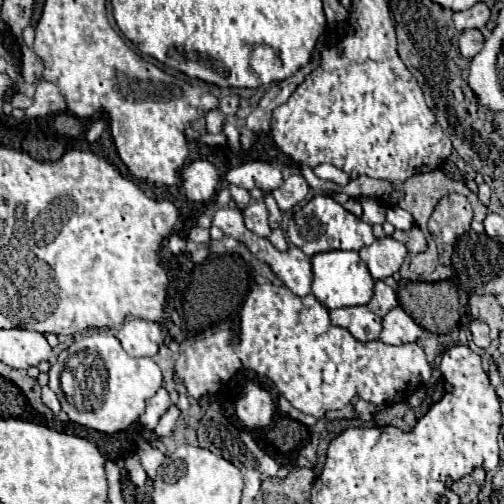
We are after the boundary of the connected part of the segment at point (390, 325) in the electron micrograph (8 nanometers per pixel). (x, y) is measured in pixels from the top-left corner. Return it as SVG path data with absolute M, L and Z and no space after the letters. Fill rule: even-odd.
M394 307L382 323L382 333L380 333L380 341L388 343L388 345L404 345L404 343L414 343L420 339L422 335L422 327L414 323L414 319L404 313L404 309Z

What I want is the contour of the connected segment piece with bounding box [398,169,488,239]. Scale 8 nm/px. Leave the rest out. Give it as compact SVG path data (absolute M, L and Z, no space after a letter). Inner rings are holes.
M440 169L430 171L430 173L412 175L410 179L406 179L402 183L402 191L404 191L404 199L398 205L408 207L408 213L412 213L414 221L418 223L418 227L426 235L426 239L430 239L427 223L430 215L432 215L432 211L434 211L434 207L436 207L436 201L442 195L450 193L450 191L462 193L462 195L466 195L470 199L470 203L474 207L474 219L476 221L484 221L484 217L488 215L488 207L478 199L476 193L472 193L466 187L464 181L450 179Z

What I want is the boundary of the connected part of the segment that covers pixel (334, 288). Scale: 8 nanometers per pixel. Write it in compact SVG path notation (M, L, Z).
M356 251L318 253L312 257L312 273L312 293L326 309L368 305L376 287L376 279L368 273L368 267L364 265L364 261L360 261L360 255Z

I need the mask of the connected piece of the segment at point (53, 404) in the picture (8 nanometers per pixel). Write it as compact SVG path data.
M42 387L42 402L46 407L49 407L54 414L61 411L60 401L58 401L56 393L52 393L50 387Z

